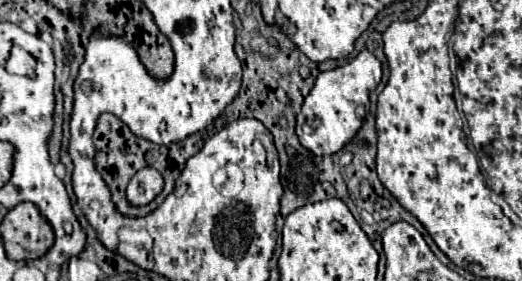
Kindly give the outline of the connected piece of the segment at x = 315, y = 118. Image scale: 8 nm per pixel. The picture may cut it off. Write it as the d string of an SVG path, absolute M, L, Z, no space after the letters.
M362 50L352 62L348 62L340 68L322 72L316 78L312 92L306 96L306 100L302 104L302 112L298 114L296 134L300 138L300 144L304 148L308 148L310 152L314 152L316 156L336 154L360 130L362 120L356 118L356 108L368 106L368 96L378 86L380 78L382 78L380 62L368 50Z

